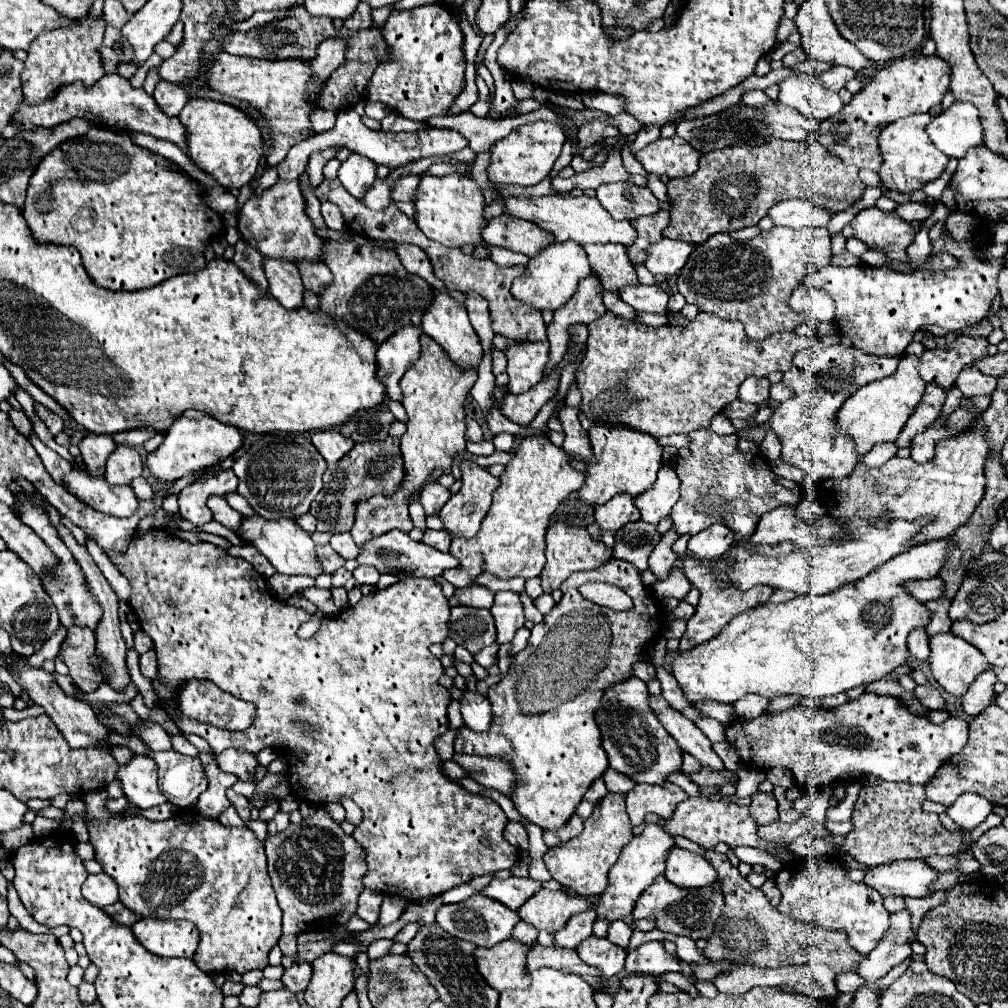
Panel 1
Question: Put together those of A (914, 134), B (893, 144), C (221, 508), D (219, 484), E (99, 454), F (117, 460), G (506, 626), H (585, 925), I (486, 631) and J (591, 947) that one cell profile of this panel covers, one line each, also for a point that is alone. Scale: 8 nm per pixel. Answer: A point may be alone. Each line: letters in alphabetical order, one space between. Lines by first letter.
A B
C
D
E
F
G
H
I
J

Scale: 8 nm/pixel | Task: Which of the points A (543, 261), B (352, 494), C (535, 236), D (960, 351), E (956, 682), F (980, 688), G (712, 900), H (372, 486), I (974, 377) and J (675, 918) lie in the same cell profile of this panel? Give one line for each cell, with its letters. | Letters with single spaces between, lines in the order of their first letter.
A
B H
C
D
E
F
G J
I

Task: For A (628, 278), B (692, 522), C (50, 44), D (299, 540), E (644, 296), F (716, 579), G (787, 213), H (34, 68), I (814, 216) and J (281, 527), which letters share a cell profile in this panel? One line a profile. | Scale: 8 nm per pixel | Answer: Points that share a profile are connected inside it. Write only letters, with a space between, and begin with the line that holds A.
A
B
C H
D J
E
F
G I

